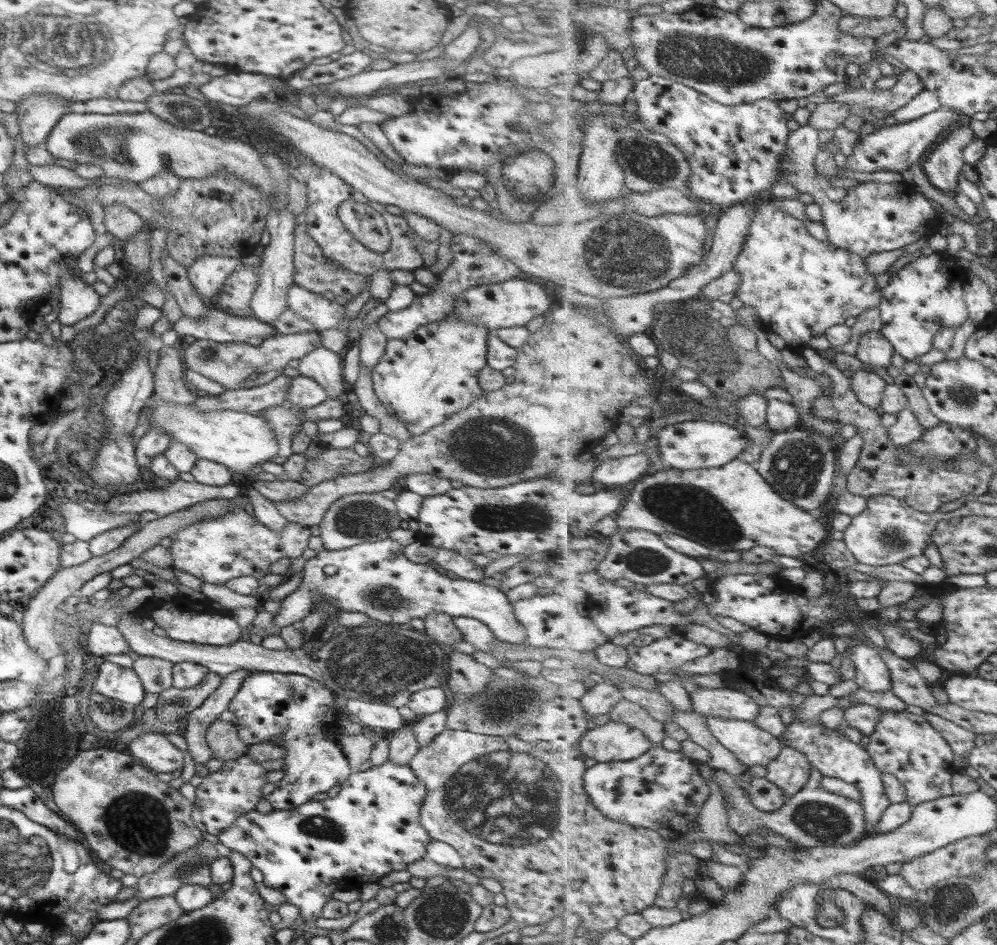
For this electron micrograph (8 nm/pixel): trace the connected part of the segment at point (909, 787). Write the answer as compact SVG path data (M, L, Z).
M882 709L877 729L869 737L866 750L872 756L873 763L881 773L891 774L905 785L906 802L909 805L915 806L953 795L951 778L959 770L955 764L956 754L925 714Z

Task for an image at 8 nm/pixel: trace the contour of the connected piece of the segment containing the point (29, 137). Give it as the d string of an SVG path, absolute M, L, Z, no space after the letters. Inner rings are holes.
M49 92L25 97L16 103L14 113L17 115L18 135L26 147L42 146L57 121L71 112L71 104L69 99L62 99Z

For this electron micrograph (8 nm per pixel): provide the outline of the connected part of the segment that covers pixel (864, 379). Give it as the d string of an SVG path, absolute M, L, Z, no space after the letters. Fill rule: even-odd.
M867 369L853 372L850 379L851 387L859 397L859 401L871 409L879 410L888 387L887 380Z

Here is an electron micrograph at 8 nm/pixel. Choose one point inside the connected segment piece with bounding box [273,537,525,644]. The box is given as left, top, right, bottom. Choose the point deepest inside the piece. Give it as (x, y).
(374, 578)

